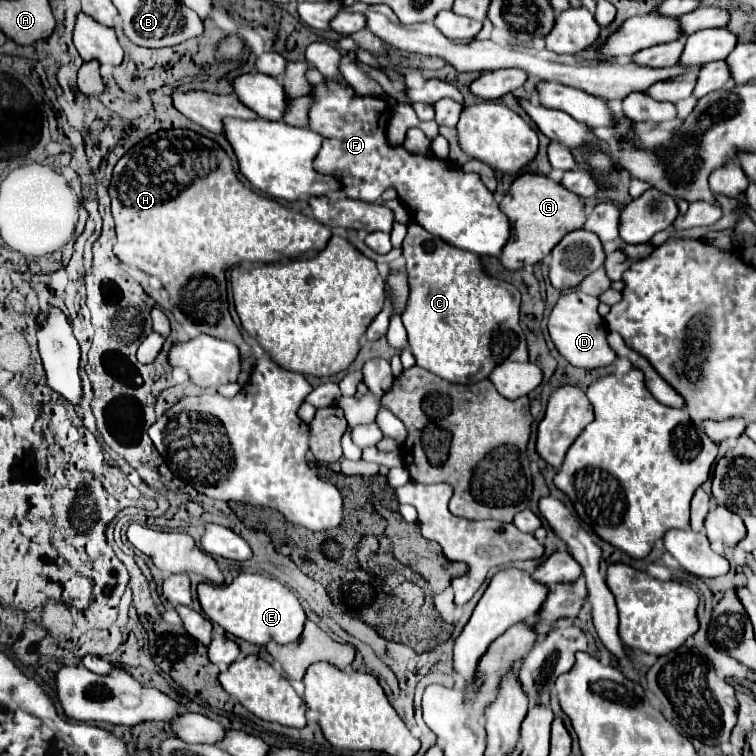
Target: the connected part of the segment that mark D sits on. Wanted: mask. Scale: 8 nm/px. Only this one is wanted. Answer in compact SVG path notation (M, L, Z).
M574 290L574 292L564 294L550 314L550 322L548 322L550 338L556 346L556 350L576 368L596 370L602 366L610 366L616 360L614 350L610 350L608 342L606 342L608 326L606 326L604 318L598 314L598 304L600 302L596 296L588 296L580 290Z

